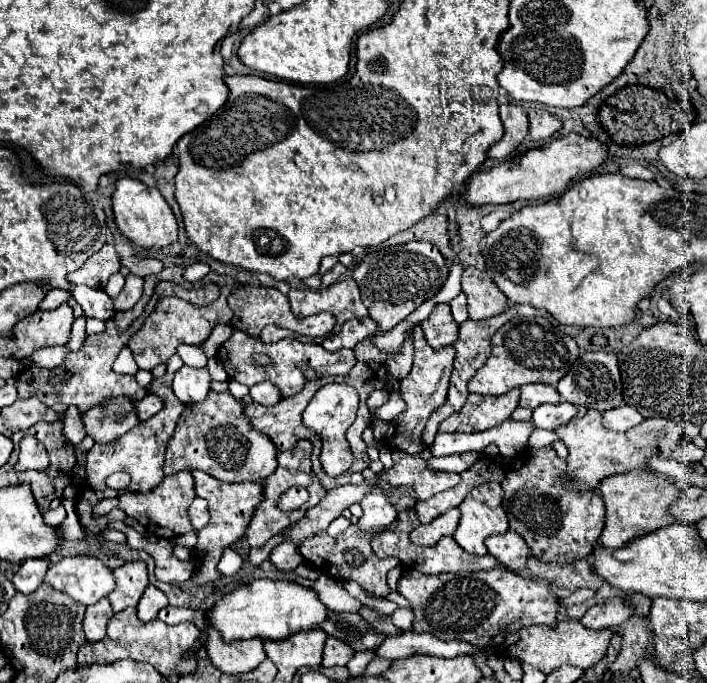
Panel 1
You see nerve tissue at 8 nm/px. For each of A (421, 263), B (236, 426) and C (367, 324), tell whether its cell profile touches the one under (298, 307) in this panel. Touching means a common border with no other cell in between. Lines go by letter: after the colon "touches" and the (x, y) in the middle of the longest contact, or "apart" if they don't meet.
A: touches (360, 294)
B: apart
C: touches (353, 318)

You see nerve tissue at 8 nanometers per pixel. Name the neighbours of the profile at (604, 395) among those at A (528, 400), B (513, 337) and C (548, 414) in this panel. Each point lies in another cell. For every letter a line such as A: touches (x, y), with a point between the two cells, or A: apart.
A: touches (558, 393)
B: touches (563, 376)
C: touches (570, 402)

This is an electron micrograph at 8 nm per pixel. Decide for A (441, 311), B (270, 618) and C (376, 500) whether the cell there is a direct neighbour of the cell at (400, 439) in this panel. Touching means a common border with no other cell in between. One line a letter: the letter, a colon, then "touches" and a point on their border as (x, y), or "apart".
A: touches (428, 343)
B: apart
C: apart

